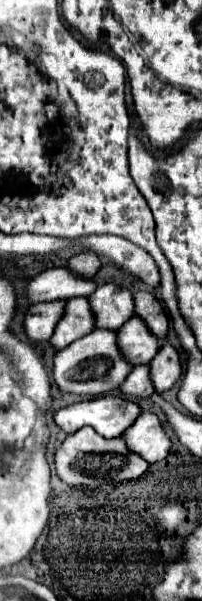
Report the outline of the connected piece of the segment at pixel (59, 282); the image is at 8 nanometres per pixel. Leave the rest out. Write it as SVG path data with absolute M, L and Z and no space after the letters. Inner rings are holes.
M51 268L35 276L27 288L27 298L31 304L51 302L73 296L89 296L97 288L93 278L79 276L69 268Z

